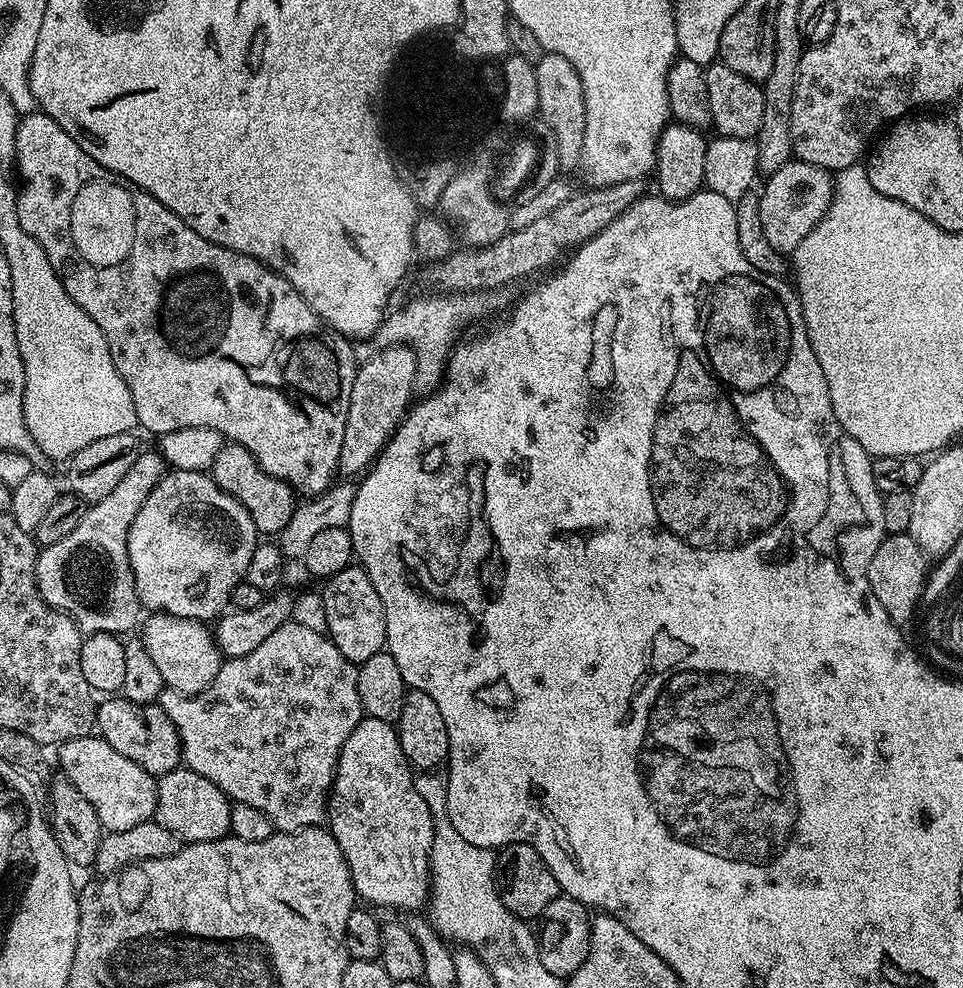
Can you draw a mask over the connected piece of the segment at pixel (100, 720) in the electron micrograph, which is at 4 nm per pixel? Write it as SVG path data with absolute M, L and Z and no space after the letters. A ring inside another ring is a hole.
M112 694L101 699L96 706L95 731L118 750L130 762L138 762L142 770L159 778L170 770L181 767L180 739L178 730L161 710L159 703L139 704L130 702L122 694Z

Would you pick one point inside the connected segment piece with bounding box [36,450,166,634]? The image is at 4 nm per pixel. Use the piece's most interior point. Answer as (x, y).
(87, 576)

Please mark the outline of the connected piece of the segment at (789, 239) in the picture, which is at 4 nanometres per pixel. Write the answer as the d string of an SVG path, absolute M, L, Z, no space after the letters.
M787 160L772 176L763 181L764 192L759 193L762 214L762 234L774 250L785 254L795 253L796 248L814 230L832 201L833 173L822 166L814 166L805 160Z

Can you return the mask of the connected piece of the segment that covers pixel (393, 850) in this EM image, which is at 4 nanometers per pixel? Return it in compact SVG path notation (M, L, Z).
M368 716L360 720L358 726L354 726L350 738L346 738L336 763L336 776L332 780L326 824L338 846L342 846L346 866L350 866L354 890L365 905L373 909L401 908L404 914L411 914L419 913L423 904L425 907L429 903L436 827L430 806L426 806L426 798L418 794L414 769L406 754L402 754L395 727L382 718Z

